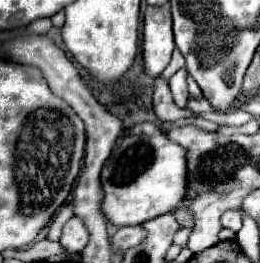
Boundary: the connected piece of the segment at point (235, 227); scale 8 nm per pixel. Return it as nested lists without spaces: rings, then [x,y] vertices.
[[[227,210],[227,212],[223,212],[221,224],[223,224],[223,228],[239,232],[241,230],[241,214],[239,214],[239,210]]]

